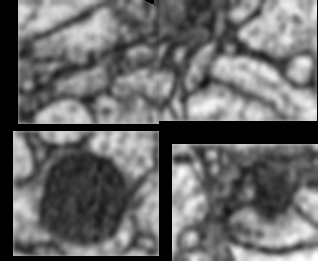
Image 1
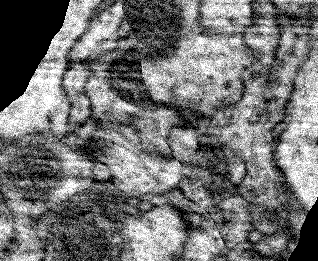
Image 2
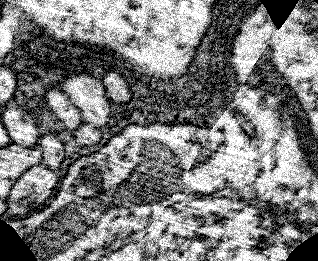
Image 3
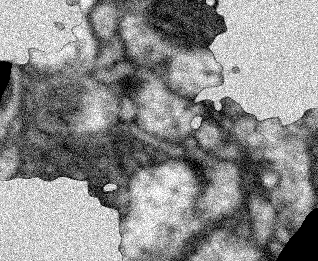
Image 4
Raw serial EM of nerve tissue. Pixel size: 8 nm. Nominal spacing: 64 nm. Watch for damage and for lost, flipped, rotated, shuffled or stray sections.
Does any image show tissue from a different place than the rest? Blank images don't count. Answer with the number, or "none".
3

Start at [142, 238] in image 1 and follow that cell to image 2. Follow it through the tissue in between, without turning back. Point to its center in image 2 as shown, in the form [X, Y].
[76, 140]

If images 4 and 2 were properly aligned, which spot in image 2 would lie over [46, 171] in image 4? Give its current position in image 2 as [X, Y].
[40, 235]

